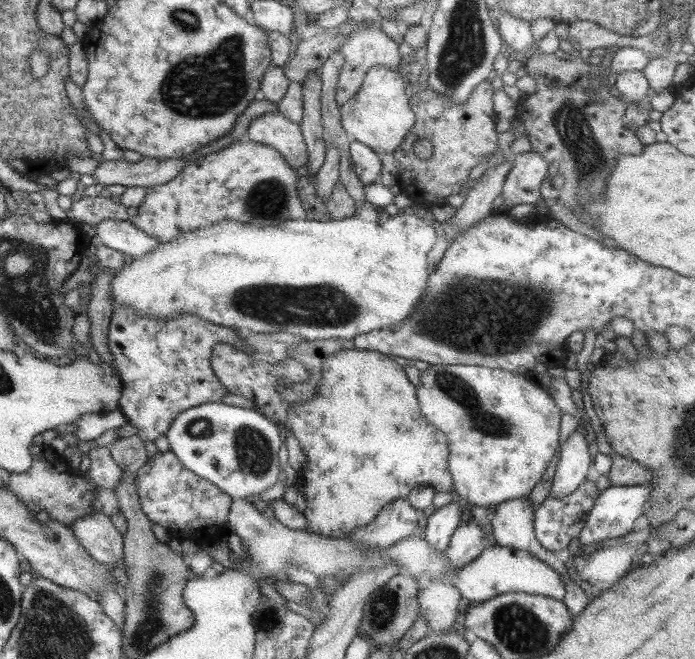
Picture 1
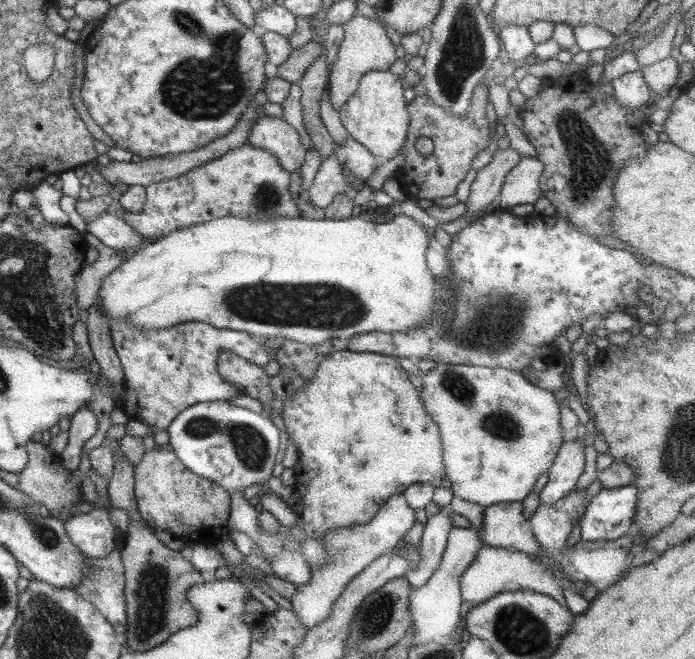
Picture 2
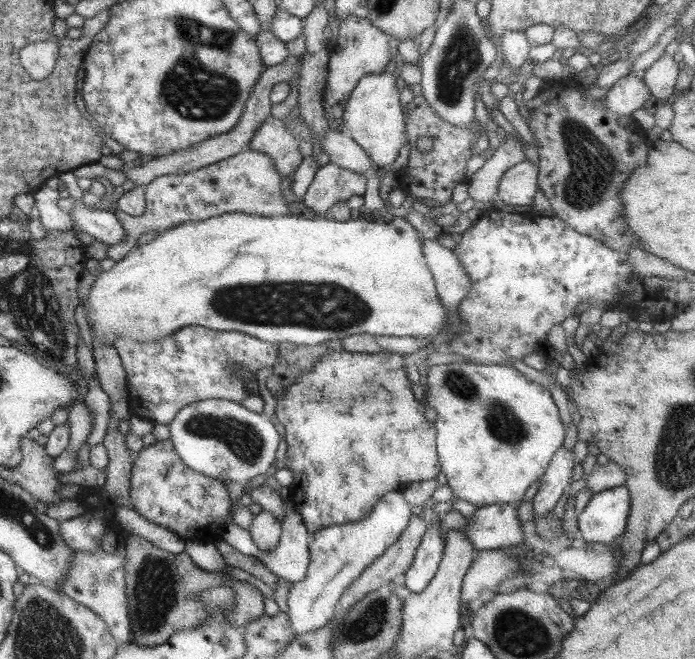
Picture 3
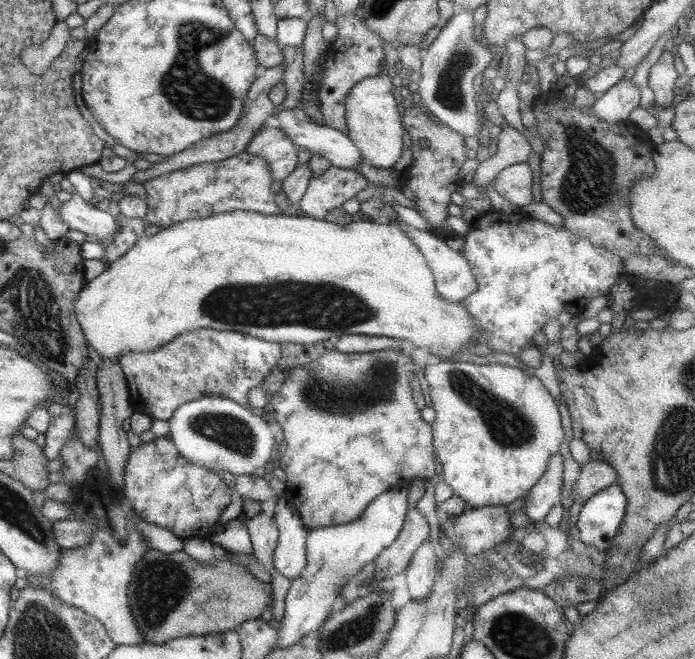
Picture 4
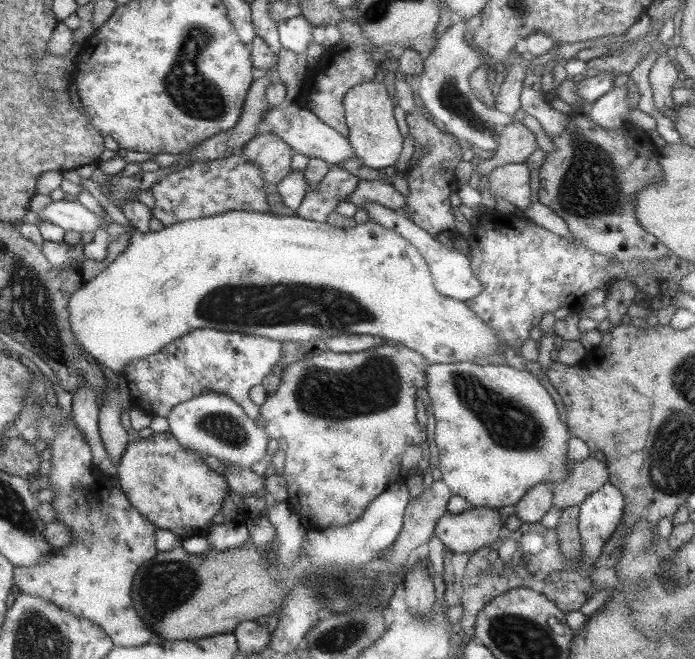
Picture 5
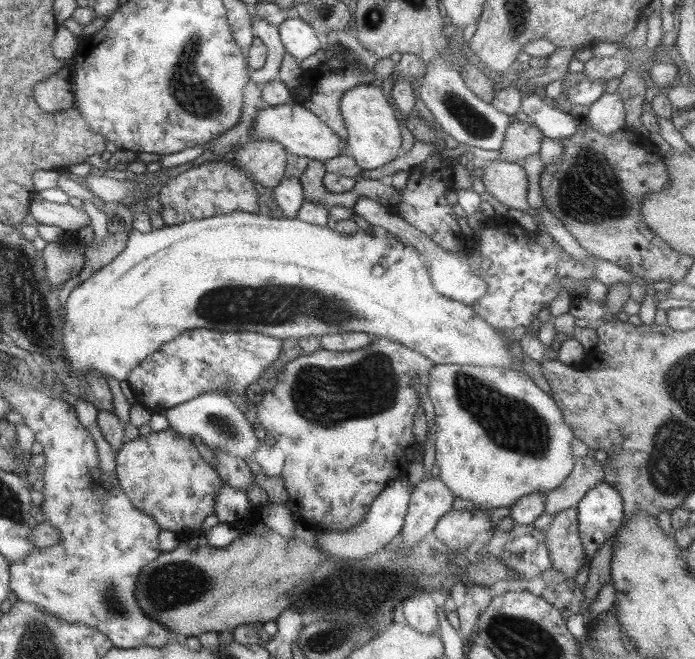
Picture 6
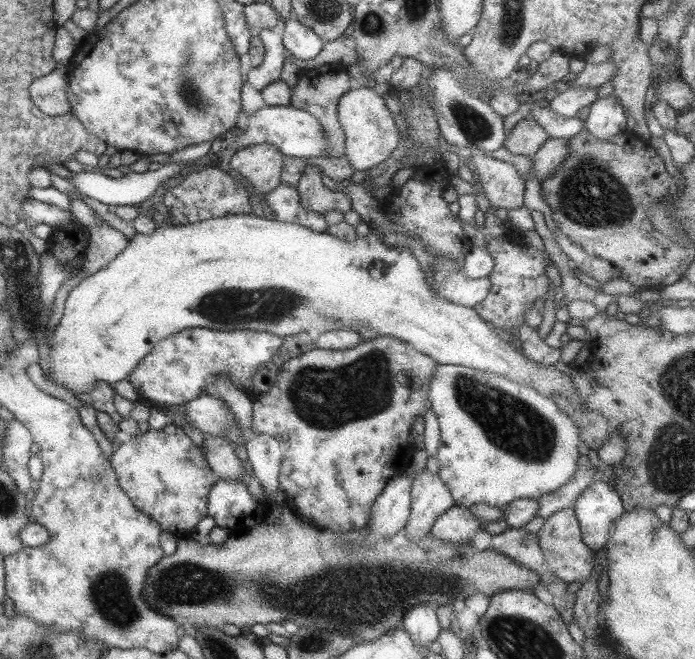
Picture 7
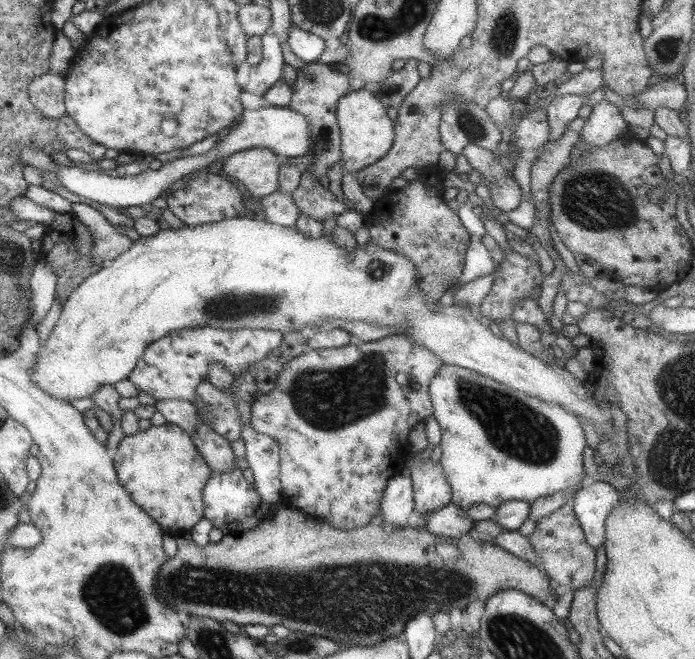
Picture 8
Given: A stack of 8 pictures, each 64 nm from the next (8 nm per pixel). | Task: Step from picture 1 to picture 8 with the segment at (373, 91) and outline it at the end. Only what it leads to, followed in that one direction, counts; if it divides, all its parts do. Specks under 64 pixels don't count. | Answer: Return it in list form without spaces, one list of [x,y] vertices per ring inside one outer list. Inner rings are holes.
[[[362,88],[350,91],[338,102],[337,120],[342,131],[342,158],[344,161],[344,173],[358,172],[366,166],[370,166],[384,158],[394,145],[394,123],[387,116],[387,108],[378,98],[375,98],[373,90]]]

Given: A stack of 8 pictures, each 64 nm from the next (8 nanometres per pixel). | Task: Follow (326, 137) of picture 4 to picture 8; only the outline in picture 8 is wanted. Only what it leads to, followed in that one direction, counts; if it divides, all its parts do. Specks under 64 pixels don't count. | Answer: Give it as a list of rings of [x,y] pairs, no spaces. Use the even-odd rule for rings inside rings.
[[[265,106],[257,111],[244,111],[243,122],[236,124],[223,133],[216,144],[210,151],[200,155],[180,157],[172,162],[164,163],[159,170],[144,170],[137,176],[127,176],[125,178],[113,178],[98,172],[87,172],[79,167],[68,167],[66,165],[58,165],[56,179],[65,190],[78,196],[85,196],[94,202],[105,204],[106,206],[114,206],[118,209],[128,208],[129,206],[141,206],[149,208],[150,203],[158,198],[163,191],[166,191],[170,185],[173,185],[179,179],[186,177],[188,174],[194,173],[199,168],[209,166],[211,162],[216,160],[225,160],[229,155],[242,150],[250,150],[253,148],[267,148],[283,158],[296,158],[296,156],[304,156],[314,152],[314,140],[310,138],[310,127],[306,118],[300,114],[289,110],[288,107],[270,107]]]

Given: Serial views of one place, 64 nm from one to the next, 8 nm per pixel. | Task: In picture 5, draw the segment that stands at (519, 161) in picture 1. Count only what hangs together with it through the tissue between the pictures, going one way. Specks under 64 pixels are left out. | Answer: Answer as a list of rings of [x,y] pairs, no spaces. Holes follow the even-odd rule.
[[[508,163],[492,169],[487,176],[490,191],[523,211],[534,201],[531,194],[530,170],[525,163]]]

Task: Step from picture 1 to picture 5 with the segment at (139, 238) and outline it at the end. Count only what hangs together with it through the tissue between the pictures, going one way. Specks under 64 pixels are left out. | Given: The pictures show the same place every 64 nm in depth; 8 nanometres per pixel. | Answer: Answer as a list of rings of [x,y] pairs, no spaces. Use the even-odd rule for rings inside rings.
[[[78,199],[52,201],[38,214],[41,221],[52,222],[65,231],[72,230],[72,232],[80,232],[80,234],[82,232],[96,233],[96,229],[100,229],[100,227],[107,230],[108,223],[112,222],[110,216],[102,218],[102,216],[90,212],[88,208],[84,208]]]

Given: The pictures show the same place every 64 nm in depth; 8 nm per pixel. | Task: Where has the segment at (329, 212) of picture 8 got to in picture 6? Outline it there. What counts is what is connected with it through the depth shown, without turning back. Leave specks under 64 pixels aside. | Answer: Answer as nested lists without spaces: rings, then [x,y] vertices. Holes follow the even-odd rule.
[[[312,160],[308,163],[305,172],[299,179],[304,192],[305,200],[328,208],[335,204],[343,205],[344,208],[353,208],[358,197],[368,197],[384,206],[394,206],[402,201],[401,192],[392,186],[384,186],[379,180],[359,179],[356,189],[350,193],[331,194],[323,186],[324,176],[327,174],[322,161]]]

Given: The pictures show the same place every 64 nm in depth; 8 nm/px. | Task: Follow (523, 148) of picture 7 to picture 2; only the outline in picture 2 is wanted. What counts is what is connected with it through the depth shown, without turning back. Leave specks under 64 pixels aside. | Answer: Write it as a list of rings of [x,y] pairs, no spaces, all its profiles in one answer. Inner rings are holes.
[[[512,147],[497,150],[492,162],[478,169],[476,180],[472,182],[470,195],[466,201],[467,211],[462,215],[477,218],[490,211],[494,199],[499,198],[506,176],[519,162],[522,155]]]

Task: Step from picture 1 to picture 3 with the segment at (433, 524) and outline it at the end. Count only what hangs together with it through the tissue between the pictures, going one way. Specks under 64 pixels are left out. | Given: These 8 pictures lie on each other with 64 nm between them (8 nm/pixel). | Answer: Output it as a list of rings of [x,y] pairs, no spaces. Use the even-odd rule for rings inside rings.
[[[430,524],[405,574],[405,586],[411,594],[423,592],[435,578],[434,574],[443,558],[444,543],[445,537],[440,534],[439,524]]]

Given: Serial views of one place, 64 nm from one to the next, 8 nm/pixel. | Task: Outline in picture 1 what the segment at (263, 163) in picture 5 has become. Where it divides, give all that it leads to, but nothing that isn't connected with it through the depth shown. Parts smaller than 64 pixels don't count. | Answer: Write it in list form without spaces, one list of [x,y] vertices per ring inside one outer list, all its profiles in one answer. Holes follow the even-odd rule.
[[[272,112],[252,120],[246,139],[274,147],[290,168],[300,168],[308,162],[308,150],[303,132],[280,112]]]

